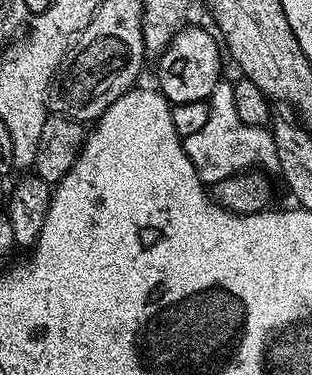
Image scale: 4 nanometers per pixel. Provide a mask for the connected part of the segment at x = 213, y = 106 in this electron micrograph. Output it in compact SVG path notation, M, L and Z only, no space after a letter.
M229 80L218 81L216 91L212 91L208 102L208 123L204 123L196 135L182 138L182 146L192 167L196 169L196 175L207 187L213 187L220 179L235 177L255 167L262 171L278 169L278 152L273 132L269 128L248 127L248 123L241 122L240 115L236 115L236 103L232 100L233 90Z

